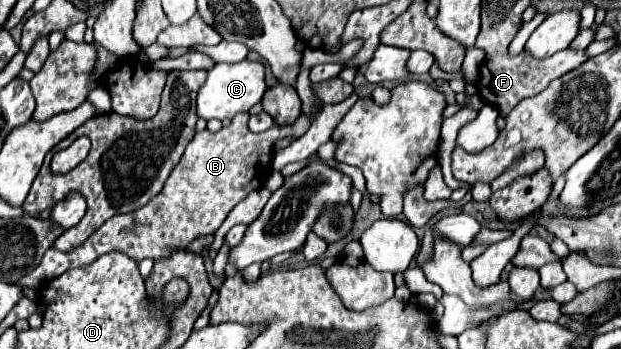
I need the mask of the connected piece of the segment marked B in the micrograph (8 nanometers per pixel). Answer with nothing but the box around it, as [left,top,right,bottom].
[17,108,321,288]

